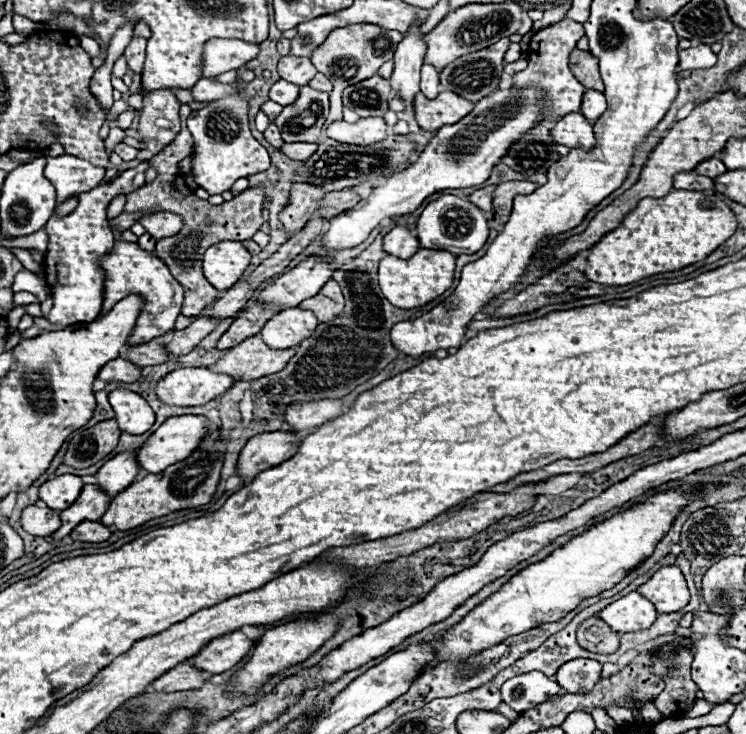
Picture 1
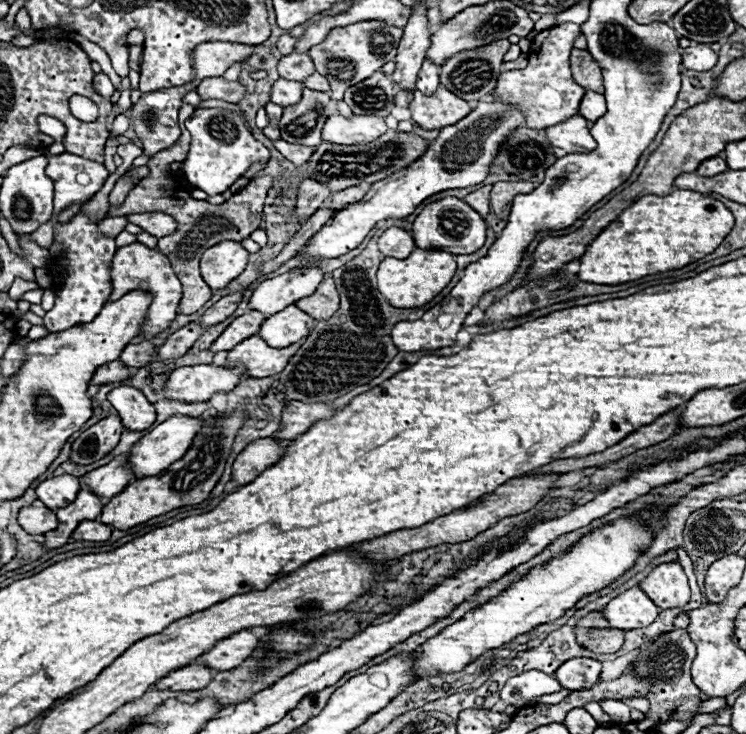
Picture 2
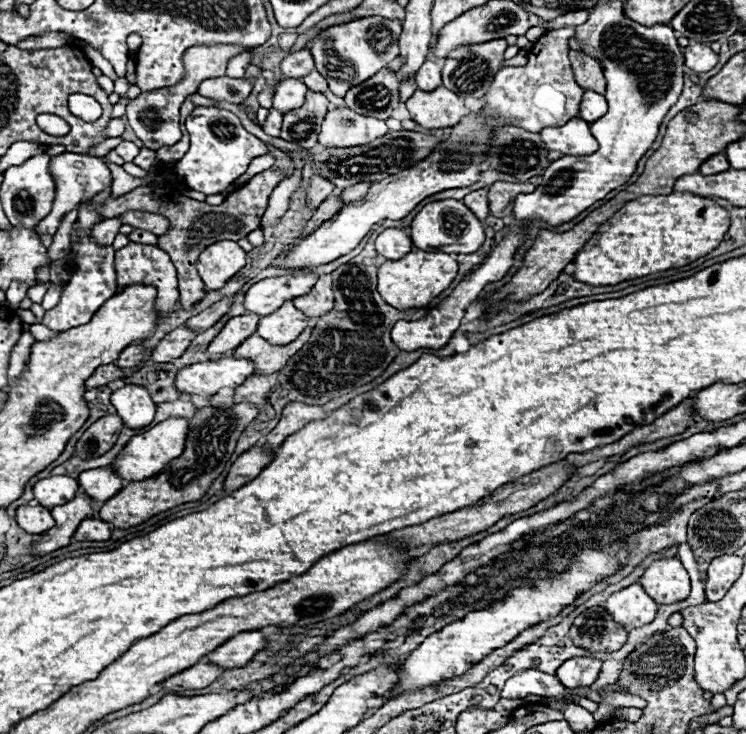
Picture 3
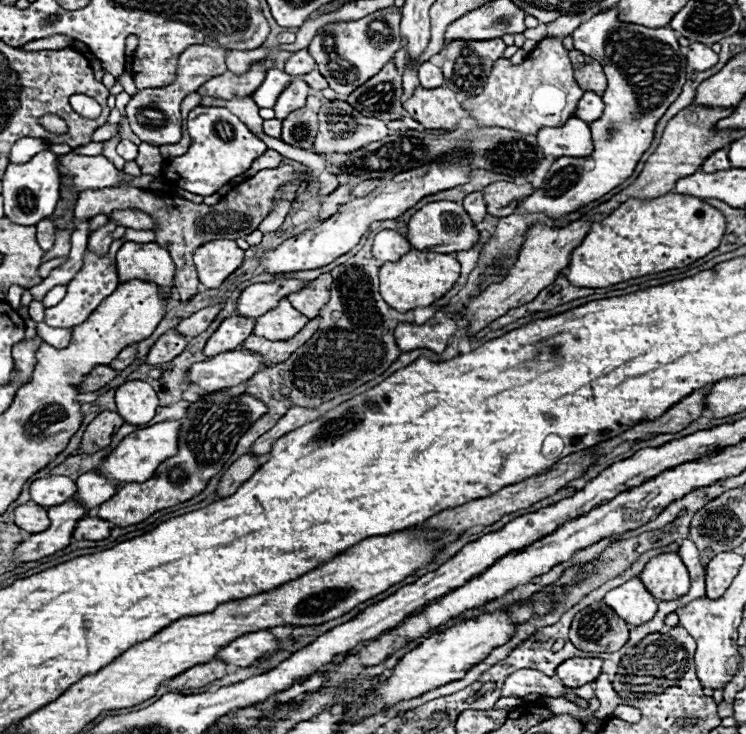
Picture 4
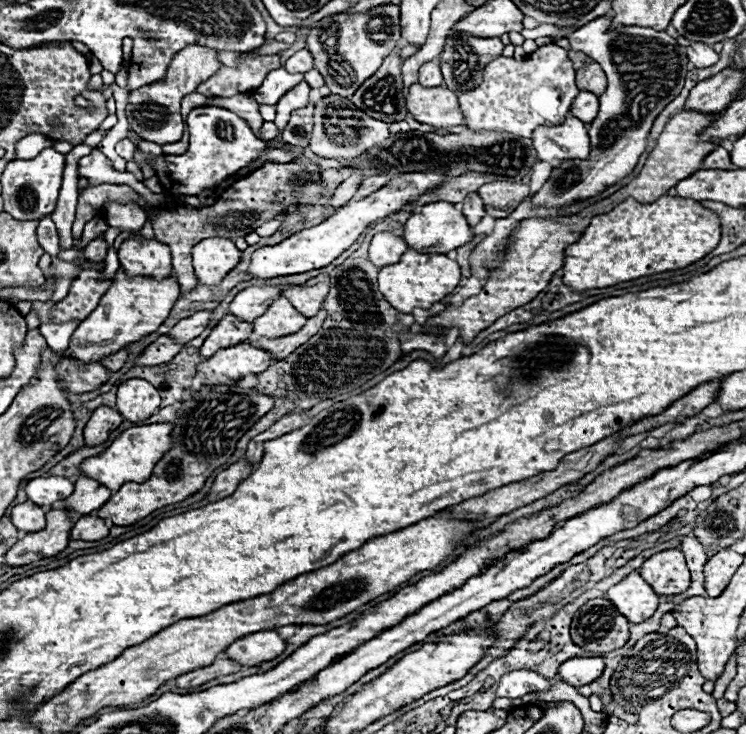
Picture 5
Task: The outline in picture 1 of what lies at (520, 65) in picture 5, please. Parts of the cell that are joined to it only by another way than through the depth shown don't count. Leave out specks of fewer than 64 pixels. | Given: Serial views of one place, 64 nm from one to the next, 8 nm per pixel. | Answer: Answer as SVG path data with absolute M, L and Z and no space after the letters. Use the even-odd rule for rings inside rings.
M564 18L562 22L556 22L548 28L542 28L540 32L536 32L530 40L530 56L528 56L528 68L514 74L514 82L512 86L524 88L530 84L538 84L542 86L542 90L546 92L546 106L542 110L542 120L550 122L550 120L558 120L570 112L578 112L580 110L580 102L582 96L586 92L586 88L582 84L578 84L578 80L574 78L570 66L568 66L568 56L570 52L576 48L576 42L584 36L584 28L582 24Z

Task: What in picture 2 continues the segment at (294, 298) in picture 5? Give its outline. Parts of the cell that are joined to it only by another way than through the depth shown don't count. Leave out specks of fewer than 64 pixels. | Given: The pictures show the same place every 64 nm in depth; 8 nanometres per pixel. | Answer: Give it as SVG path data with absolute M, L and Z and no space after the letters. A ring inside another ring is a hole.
M326 276L326 280L318 286L318 292L308 296L306 300L304 298L298 300L296 306L308 312L314 320L328 320L340 308L340 296L336 284L332 284L332 278Z

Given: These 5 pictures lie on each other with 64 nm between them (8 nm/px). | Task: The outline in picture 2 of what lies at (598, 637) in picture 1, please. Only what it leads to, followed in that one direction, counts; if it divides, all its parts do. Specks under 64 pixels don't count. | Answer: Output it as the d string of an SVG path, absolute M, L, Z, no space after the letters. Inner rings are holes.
M590 612L582 620L578 620L574 634L576 634L578 644L582 644L584 648L596 654L618 652L624 642L624 630L610 628L602 612Z

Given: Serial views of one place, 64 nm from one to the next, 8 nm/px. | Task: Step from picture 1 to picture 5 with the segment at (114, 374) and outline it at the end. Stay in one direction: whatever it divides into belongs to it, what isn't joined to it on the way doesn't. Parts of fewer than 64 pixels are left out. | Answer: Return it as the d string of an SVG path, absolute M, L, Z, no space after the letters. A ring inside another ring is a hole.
M62 360L58 364L58 374L60 374L62 386L70 394L92 392L110 378L110 370L106 370L100 362L78 364L76 360Z

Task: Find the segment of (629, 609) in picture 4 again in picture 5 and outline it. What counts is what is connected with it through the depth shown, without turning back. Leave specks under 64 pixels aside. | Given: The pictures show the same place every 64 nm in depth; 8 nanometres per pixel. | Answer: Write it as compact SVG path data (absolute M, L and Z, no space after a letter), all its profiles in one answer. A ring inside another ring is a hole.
M632 572L622 582L612 586L606 598L626 616L632 624L640 624L648 620L658 608L658 596L654 590L642 580L638 572Z

